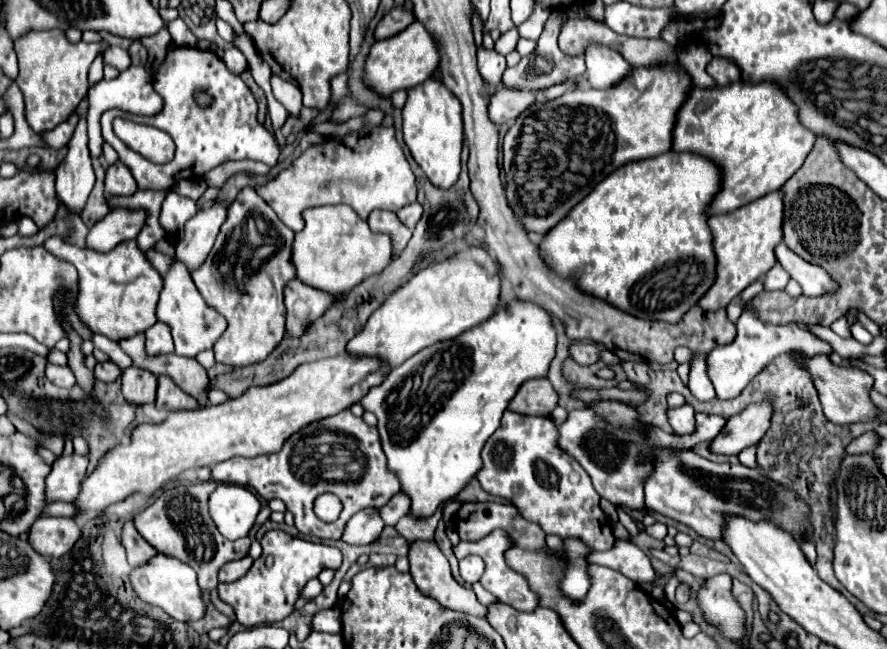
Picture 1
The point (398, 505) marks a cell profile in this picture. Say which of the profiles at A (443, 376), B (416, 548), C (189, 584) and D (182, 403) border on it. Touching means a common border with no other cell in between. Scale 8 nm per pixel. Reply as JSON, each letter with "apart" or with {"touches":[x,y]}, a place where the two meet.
{"A":{"touches":[409,498]},"B":"apart","C":"apart","D":"apart"}

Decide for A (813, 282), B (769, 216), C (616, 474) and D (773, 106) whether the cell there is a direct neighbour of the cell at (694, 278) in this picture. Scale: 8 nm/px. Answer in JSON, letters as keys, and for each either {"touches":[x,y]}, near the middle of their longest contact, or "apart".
{"A":"apart","B":{"touches":[715,258]},"C":"apart","D":{"touches":[712,161]}}

